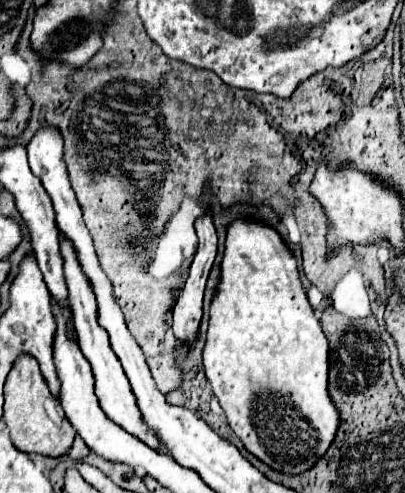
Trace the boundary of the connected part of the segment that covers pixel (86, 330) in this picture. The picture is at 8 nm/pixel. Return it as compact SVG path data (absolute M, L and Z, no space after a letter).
M59 233L59 249L61 249L61 257L63 257L63 273L65 273L65 283L69 289L69 303L71 303L73 317L75 317L75 331L77 331L79 347L91 363L91 369L95 375L95 395L101 403L101 409L113 423L117 423L131 435L137 435L151 449L161 451L161 447L157 447L157 439L153 439L153 435L149 435L149 431L145 431L145 423L141 423L141 415L137 411L137 403L135 403L135 395L129 387L129 379L117 359L117 355L113 355L113 349L109 347L109 335L105 335L105 329L97 321L97 301L95 301L93 287L83 273L83 267L79 263L79 255L77 255L73 243L63 233Z

